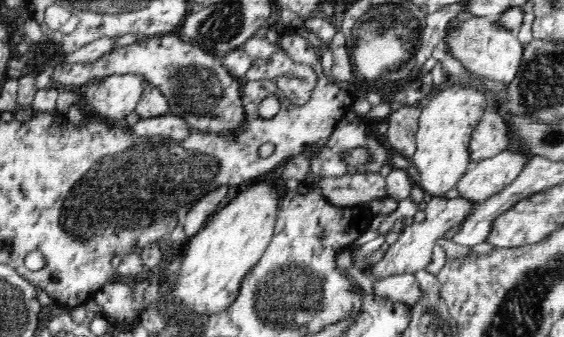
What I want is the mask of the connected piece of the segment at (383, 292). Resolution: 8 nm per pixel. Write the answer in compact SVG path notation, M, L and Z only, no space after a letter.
M414 274L389 275L383 279L373 279L373 289L379 297L409 307L420 301L421 289Z

